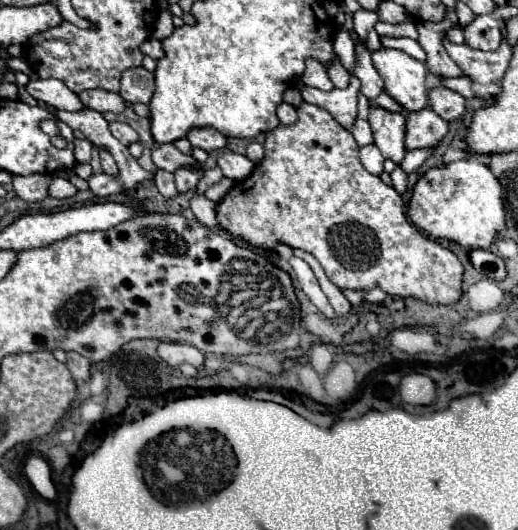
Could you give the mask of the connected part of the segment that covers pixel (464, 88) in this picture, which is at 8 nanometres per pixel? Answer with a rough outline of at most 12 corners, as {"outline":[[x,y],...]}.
{"outline":[[470,77],[440,79],[440,85],[458,91],[462,97],[492,99],[494,95],[478,95],[472,91]]}

